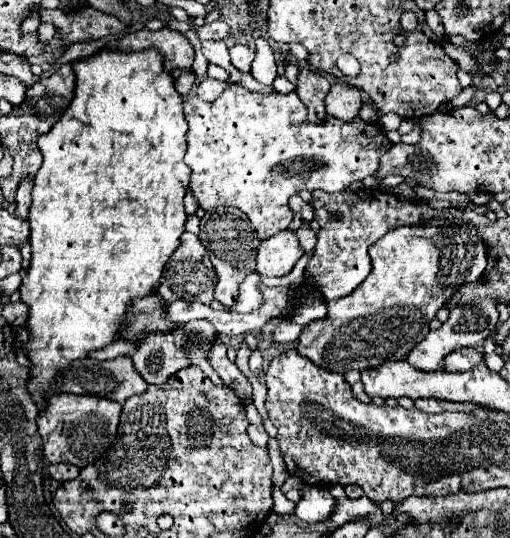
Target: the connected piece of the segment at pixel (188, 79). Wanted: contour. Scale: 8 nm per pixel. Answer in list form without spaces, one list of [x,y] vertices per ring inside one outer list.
[[[171,71],[171,77],[175,79],[175,89],[179,95],[189,95],[191,87],[193,87],[193,81],[195,81],[195,75],[193,71]]]

